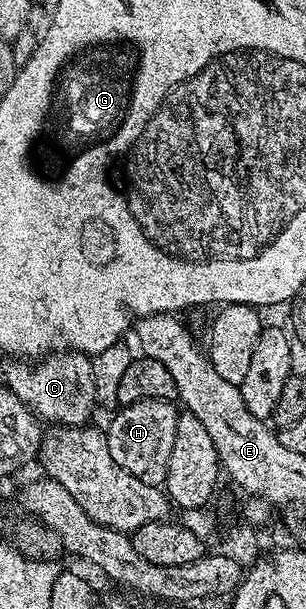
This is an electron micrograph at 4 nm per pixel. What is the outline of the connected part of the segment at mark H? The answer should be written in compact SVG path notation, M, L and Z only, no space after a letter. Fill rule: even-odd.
M139 400L130 406L122 406L118 414L107 425L107 448L111 448L111 456L119 468L126 470L131 476L143 480L143 484L164 487L167 480L167 464L171 464L171 452L175 448L175 424L178 407L173 402L163 400Z

